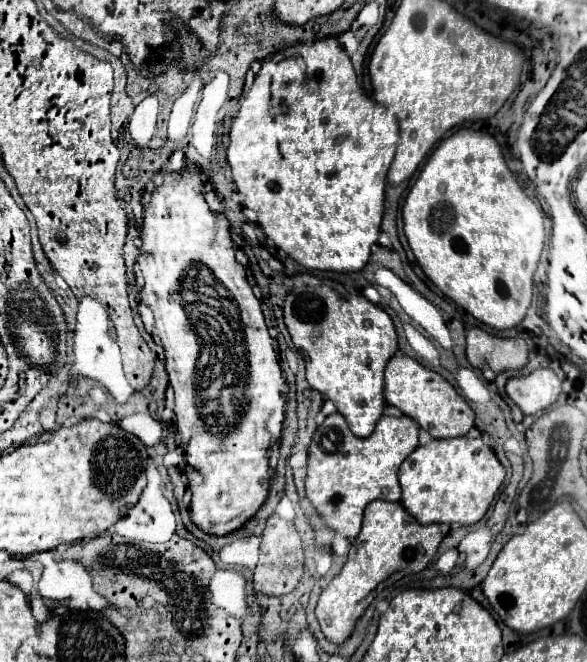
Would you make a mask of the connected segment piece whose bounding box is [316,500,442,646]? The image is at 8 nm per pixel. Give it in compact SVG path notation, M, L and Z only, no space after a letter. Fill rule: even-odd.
M370 502L364 510L362 530L352 542L344 568L320 594L316 618L324 636L332 644L342 646L378 592L392 586L406 574L424 570L436 556L440 542L440 526L420 526L400 502Z

